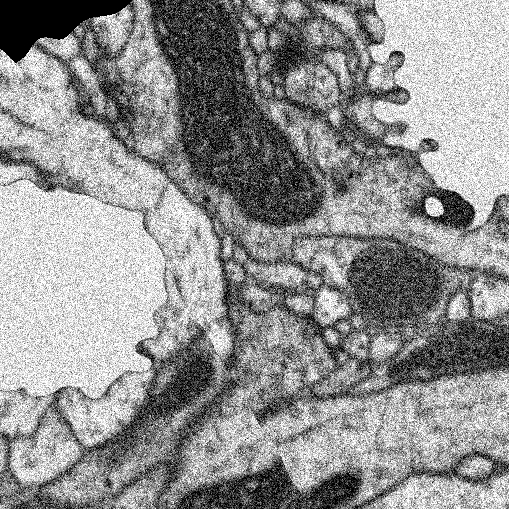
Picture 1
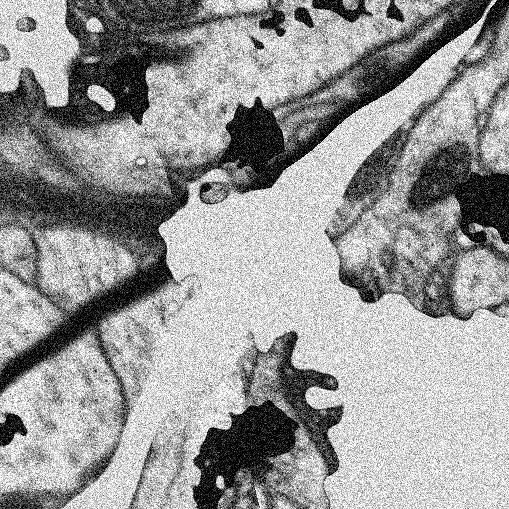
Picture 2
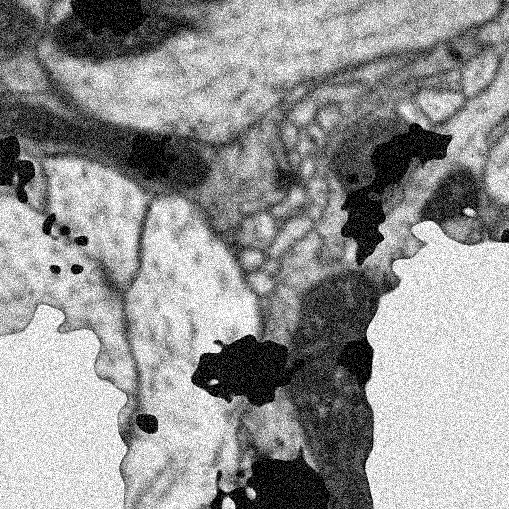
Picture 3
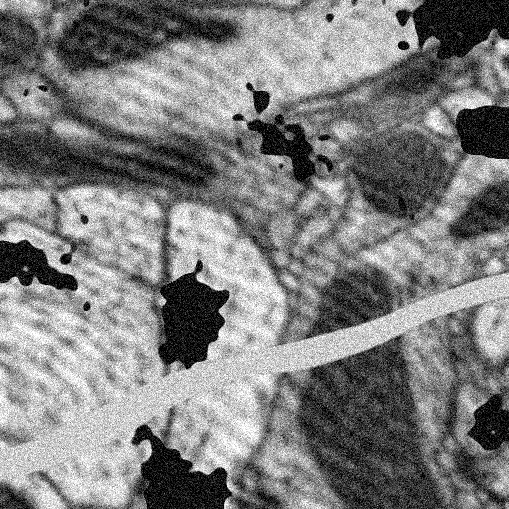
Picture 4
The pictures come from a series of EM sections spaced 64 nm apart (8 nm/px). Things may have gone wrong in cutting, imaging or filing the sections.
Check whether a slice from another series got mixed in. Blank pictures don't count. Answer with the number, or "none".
none

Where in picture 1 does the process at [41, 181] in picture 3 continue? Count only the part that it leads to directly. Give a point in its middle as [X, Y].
[35, 460]

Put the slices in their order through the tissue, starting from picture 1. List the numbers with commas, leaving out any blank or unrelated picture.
1, 4, 2, 3

